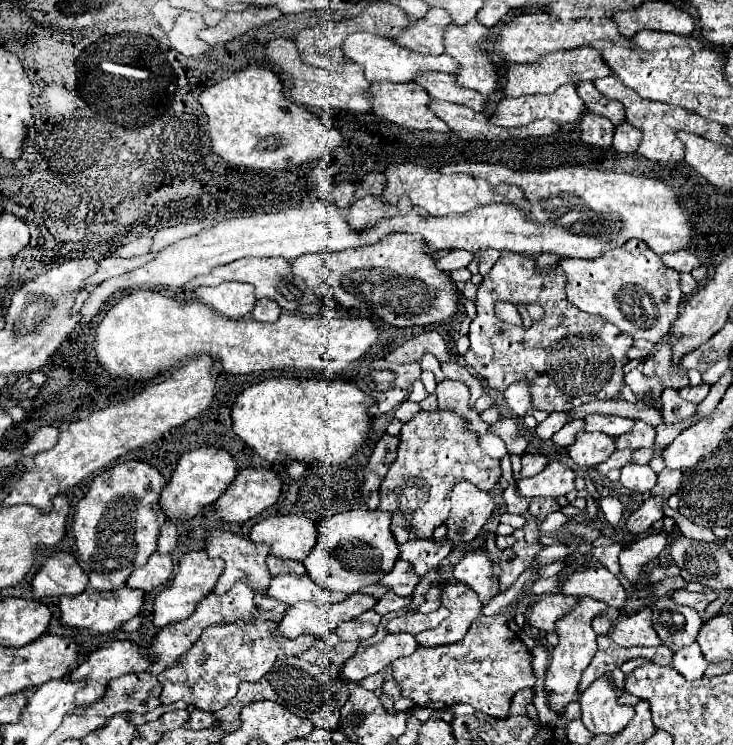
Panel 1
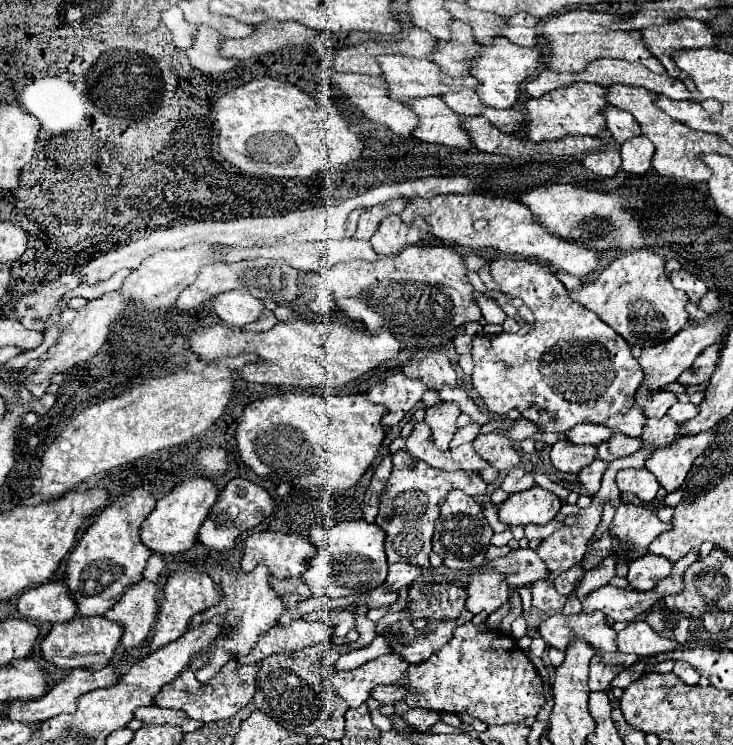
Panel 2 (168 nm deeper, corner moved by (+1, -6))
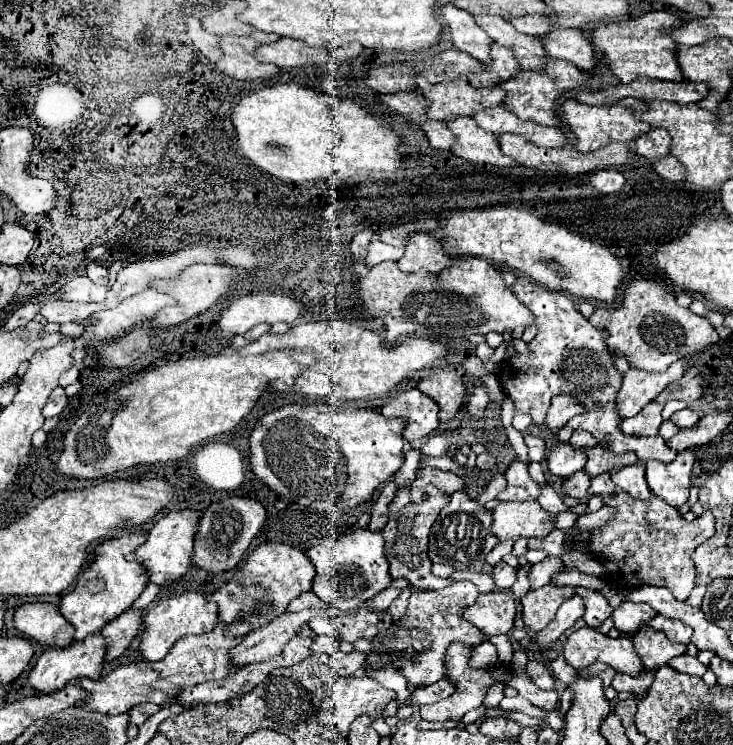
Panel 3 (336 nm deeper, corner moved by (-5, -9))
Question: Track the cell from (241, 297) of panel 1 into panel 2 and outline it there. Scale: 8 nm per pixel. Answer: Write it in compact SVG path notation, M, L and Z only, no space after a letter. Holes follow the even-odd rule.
M240 288L218 294L212 300L212 308L222 322L242 328L244 324L254 322L260 316L260 312L264 310L264 302L256 300L246 288Z

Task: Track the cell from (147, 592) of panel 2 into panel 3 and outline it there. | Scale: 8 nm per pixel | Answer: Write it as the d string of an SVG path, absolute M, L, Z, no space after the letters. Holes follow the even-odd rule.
M124 611L124 615L116 617L100 631L104 635L104 641L106 641L104 661L118 659L128 649L132 639L140 635L142 617L144 617L142 611Z

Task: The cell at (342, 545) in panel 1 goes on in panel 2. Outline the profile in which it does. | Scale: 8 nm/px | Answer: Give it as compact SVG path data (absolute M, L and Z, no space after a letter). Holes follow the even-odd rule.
M364 520L340 522L332 528L312 528L310 542L316 546L316 556L310 560L302 580L314 596L326 598L342 598L348 594L364 594L374 590L386 580L388 574L384 538L386 532L378 524L368 524Z

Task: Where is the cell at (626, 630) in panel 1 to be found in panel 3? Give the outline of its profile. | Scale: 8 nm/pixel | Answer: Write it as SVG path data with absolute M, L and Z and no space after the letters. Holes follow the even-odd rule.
M644 625L644 629L638 629L632 637L632 643L640 653L642 663L648 671L658 671L670 659L686 653L684 643L670 641L664 633L652 629L650 625Z

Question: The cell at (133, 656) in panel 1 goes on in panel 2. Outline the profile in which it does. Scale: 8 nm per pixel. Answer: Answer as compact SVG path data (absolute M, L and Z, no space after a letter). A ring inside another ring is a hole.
M112 664L100 668L100 670L90 670L90 668L74 668L68 672L68 676L64 680L60 680L58 684L52 686L52 690L48 690L46 696L38 698L38 700L30 700L30 702L12 702L8 712L6 712L6 718L10 720L18 720L18 722L44 722L52 716L58 716L62 712L74 712L76 710L76 700L86 694L86 692L92 692L96 688L108 688L108 686L114 686L114 682L118 682L118 674L114 670Z

